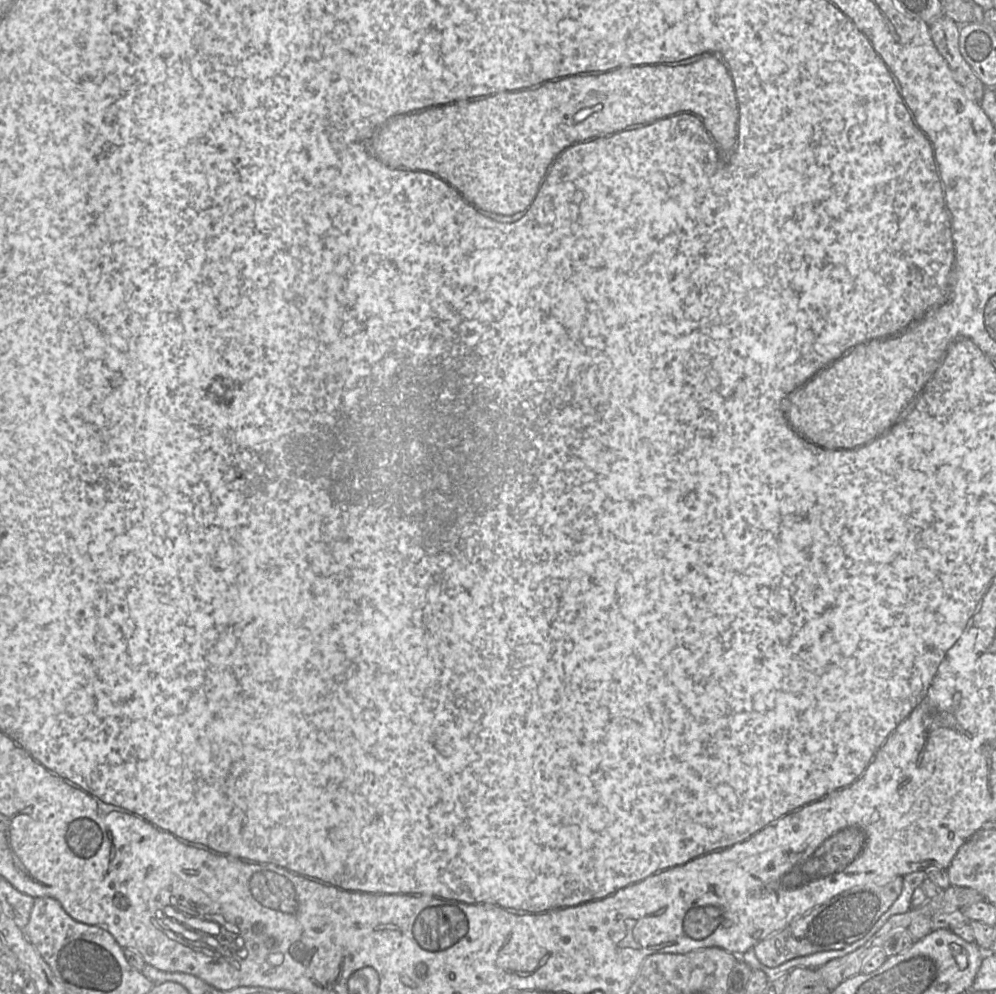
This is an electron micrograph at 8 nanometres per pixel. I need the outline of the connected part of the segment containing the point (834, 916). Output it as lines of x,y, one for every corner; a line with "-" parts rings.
903,877
881,887
857,887
814,907
753,947
761,964
779,966
791,959
846,947
865,936
873,936
888,919
885,913
896,901
903,888

